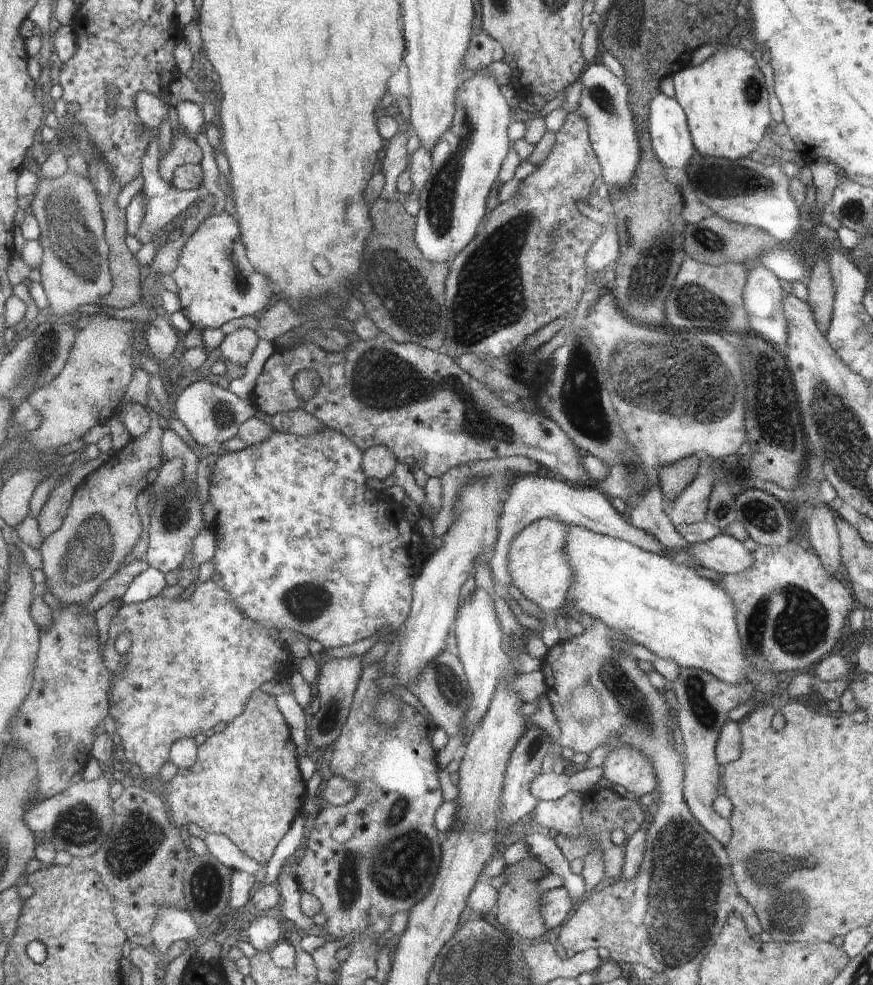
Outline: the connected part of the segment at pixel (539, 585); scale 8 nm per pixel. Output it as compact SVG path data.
M556 519L534 521L523 528L509 546L507 569L512 588L521 593L544 612L563 611L569 588L574 586L575 569L567 560L567 544L570 542L570 526Z

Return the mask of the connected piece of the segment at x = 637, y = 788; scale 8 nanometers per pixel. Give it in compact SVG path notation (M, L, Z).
M624 745L609 752L603 762L603 779L611 786L624 786L637 797L651 794L656 788L654 766L639 751Z

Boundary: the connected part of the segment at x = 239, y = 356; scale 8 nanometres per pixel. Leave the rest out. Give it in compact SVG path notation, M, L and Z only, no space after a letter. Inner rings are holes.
M252 325L240 326L226 335L220 347L222 353L232 362L246 366L258 340L259 336L254 332Z

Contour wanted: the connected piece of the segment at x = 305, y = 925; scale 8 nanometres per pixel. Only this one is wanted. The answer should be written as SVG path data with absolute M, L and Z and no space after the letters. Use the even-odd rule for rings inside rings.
M281 872L276 880L276 886L281 894L282 908L284 916L293 920L295 926L302 929L313 929L317 925L312 921L312 918L304 916L300 908L301 893L297 878L290 873Z

